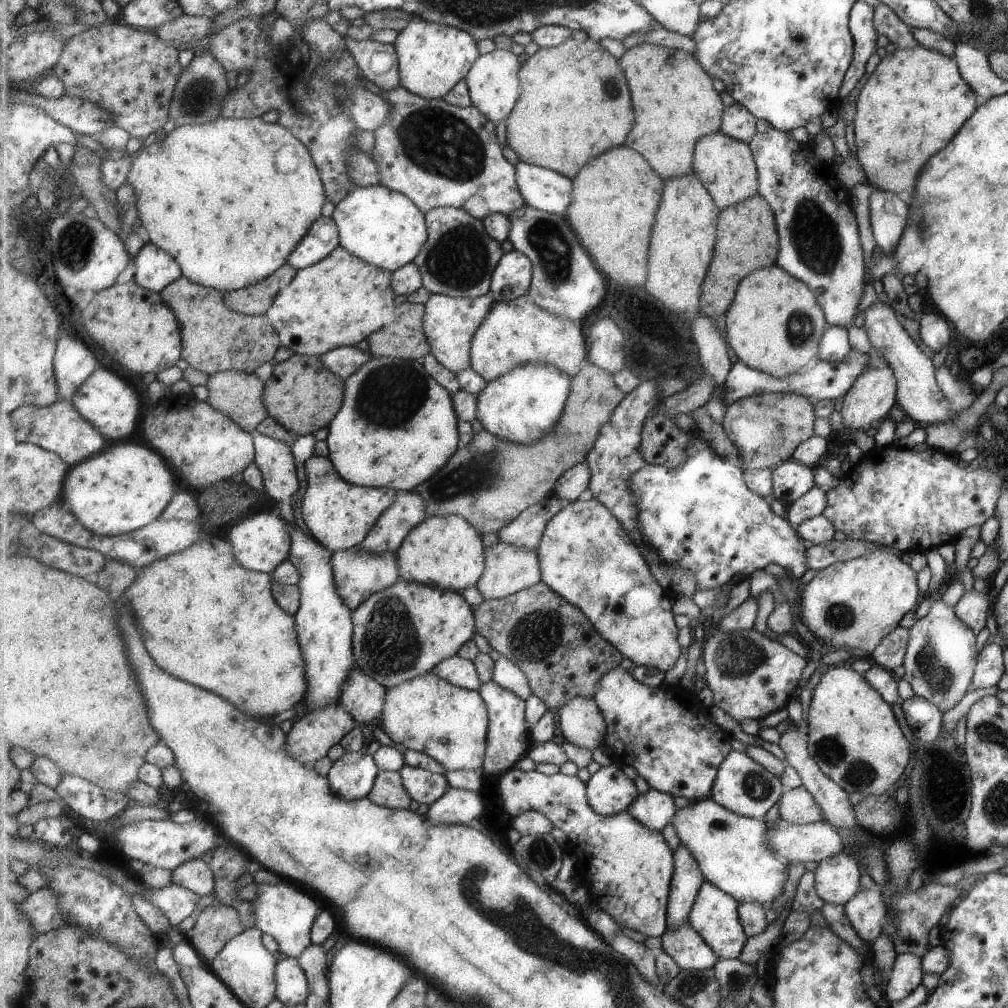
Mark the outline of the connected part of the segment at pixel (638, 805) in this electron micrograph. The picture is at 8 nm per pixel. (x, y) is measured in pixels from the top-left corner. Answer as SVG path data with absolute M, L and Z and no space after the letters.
M650 788L639 795L628 812L649 828L663 830L667 824L672 823L678 809L675 797L671 794Z

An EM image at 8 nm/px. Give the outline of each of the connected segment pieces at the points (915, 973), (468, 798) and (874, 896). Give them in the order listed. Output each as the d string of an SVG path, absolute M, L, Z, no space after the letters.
M898 954L894 959L886 990L891 1004L902 1001L921 982L922 961L913 954Z
M451 787L442 799L431 805L426 813L431 824L467 825L479 818L483 810L477 792Z
M877 887L855 892L855 896L851 896L842 906L845 918L866 944L872 944L882 935L887 908L883 894Z

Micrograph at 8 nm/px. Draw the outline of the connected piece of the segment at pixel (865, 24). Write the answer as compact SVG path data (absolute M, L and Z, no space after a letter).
M856 1L850 12L849 28L854 38L854 53L850 67L847 68L846 79L839 88L839 96L847 96L857 81L864 74L866 60L874 53L875 42L878 36L873 30L873 7L861 1Z

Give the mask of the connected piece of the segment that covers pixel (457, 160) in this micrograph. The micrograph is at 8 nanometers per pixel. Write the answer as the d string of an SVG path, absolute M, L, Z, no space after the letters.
M401 84L393 90L383 89L381 96L391 104L389 118L374 131L376 143L371 153L381 172L381 185L410 196L424 213L435 207L456 207L484 220L494 213L509 216L525 206L518 186L517 168L509 164L503 154L497 140L497 126L477 106L457 107L444 99L430 100L413 94Z

